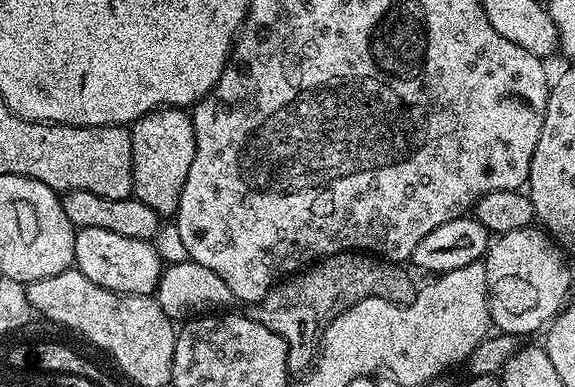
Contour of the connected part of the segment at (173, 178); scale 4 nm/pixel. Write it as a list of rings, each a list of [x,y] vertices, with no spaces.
[[[158,107],[131,124],[131,153],[133,154],[133,195],[143,205],[151,205],[162,217],[176,216],[187,169],[195,158],[195,129],[193,117],[180,107]]]

